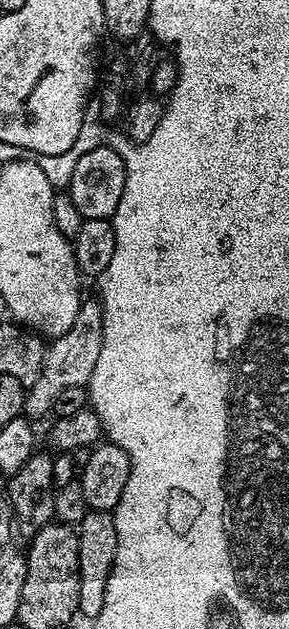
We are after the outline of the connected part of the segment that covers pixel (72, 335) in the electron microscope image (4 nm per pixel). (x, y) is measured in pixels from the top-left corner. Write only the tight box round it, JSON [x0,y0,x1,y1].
[23,298,103,421]

